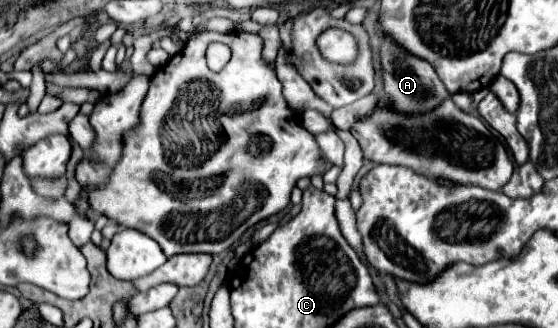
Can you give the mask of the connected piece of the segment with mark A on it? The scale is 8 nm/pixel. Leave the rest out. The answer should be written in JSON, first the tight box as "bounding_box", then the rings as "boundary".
{"bounding_box":[382,38,448,112],"boundary":[[[382,38],[382,68],[384,68],[384,90],[386,90],[386,100],[402,112],[414,112],[414,110],[432,110],[438,106],[438,102],[448,98],[446,88],[442,86],[440,78],[436,76],[436,70],[428,62],[420,62],[420,58],[412,58],[406,54],[400,46],[396,46],[392,40]]]}

